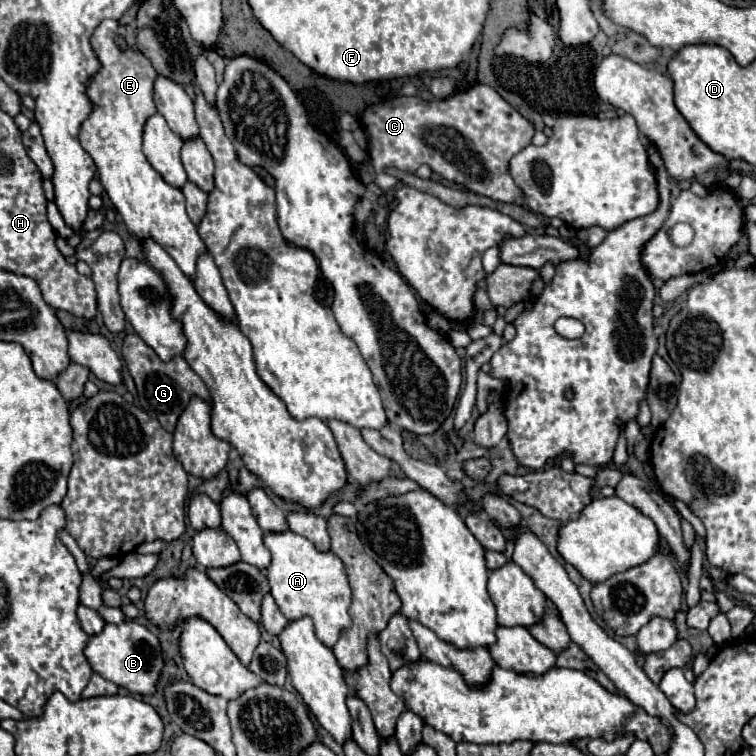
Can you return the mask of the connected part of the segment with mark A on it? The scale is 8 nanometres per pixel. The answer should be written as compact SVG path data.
M292 530L264 534L264 544L272 554L270 566L266 568L266 578L278 608L288 620L312 616L316 636L328 648L332 648L340 636L340 630L348 628L352 622L348 614L350 586L342 560L332 550L318 550L308 538Z

